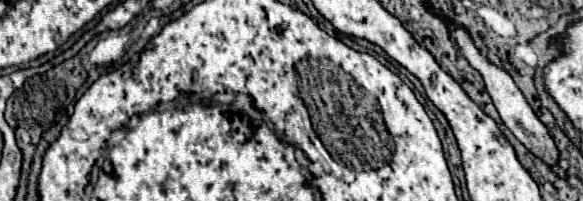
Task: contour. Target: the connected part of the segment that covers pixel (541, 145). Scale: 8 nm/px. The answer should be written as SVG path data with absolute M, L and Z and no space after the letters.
M451 26L451 30L453 30L453 40L455 40L455 44L459 46L459 50L463 52L463 56L471 62L471 66L475 66L475 70L481 72L481 76L483 76L483 80L485 80L485 86L487 86L487 92L489 92L489 96L491 96L491 100L493 100L493 104L495 104L501 120L505 122L505 126L515 134L515 138L517 138L529 152L533 152L541 162L545 162L559 178L567 178L567 170L563 170L563 168L559 166L559 150L557 150L557 146L555 146L555 140L551 138L547 126L535 116L535 112L533 112L531 106L527 104L527 100L525 100L525 96L521 94L521 90L515 86L513 78L511 78L503 68L493 66L485 56L481 56L481 52L479 52L477 46L473 44L473 40L471 40L471 36L469 36L467 30L463 30L461 26Z

